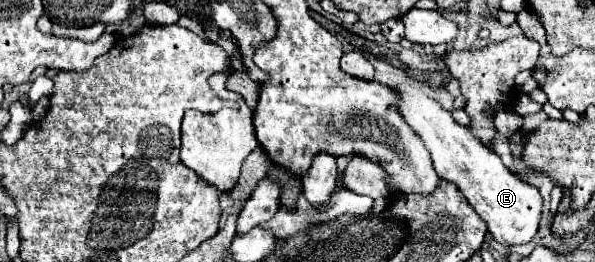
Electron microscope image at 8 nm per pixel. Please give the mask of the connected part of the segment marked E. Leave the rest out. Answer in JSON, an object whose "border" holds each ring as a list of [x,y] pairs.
{"border":[[[391,85],[391,89],[399,95],[397,111],[405,119],[405,123],[421,137],[427,147],[435,173],[439,179],[455,183],[463,193],[467,203],[475,209],[475,213],[487,223],[491,237],[501,245],[521,245],[529,243],[541,219],[543,199],[539,191],[521,179],[517,179],[499,159],[499,155],[483,145],[467,127],[459,125],[449,111],[445,111],[433,97],[429,97],[423,89],[415,85]]]}

